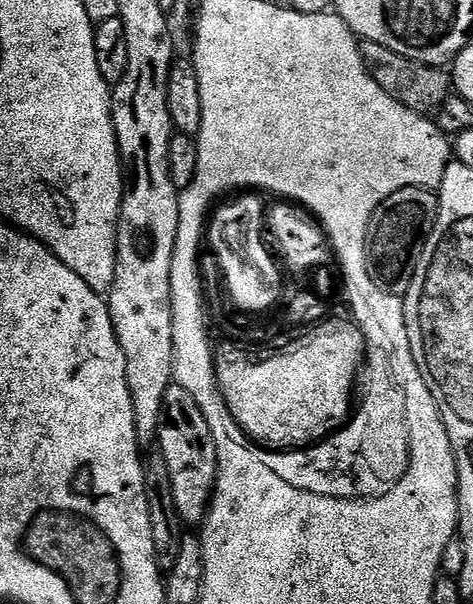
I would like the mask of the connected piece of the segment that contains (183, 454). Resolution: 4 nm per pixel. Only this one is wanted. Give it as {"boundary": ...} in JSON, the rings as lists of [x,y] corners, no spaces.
{"boundary":[[[171,383],[168,391],[164,391],[156,445],[164,463],[168,463],[172,499],[179,517],[187,526],[197,526],[205,518],[210,499],[214,495],[218,480],[218,456],[208,419],[204,419],[204,411],[200,411],[196,399],[192,399],[192,395],[188,395],[188,391],[184,391],[184,387],[177,383]]]}

